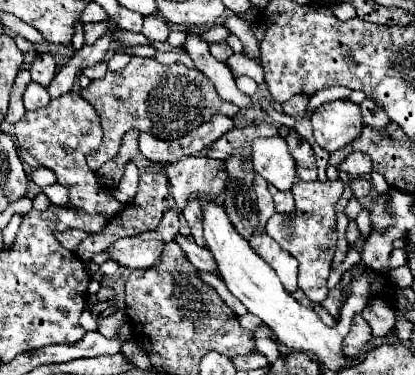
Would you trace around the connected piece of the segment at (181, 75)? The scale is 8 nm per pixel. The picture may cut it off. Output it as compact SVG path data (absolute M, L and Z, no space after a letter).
M133 56L123 70L107 72L101 80L93 80L87 88L81 88L81 96L93 104L103 128L101 146L87 158L87 164L93 172L117 154L121 136L131 128L149 132L161 140L177 140L215 114L223 112L225 116L235 116L239 112L235 104L219 98L213 84L199 70L187 68L179 62L163 66L155 58L141 56Z

